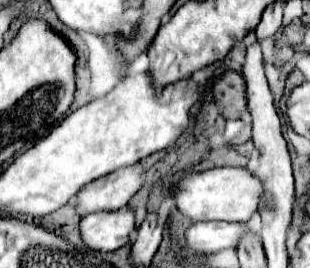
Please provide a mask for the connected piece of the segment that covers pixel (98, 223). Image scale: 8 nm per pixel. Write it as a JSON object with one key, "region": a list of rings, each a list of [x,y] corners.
{"region":[[[121,208],[115,212],[97,212],[81,220],[81,240],[89,250],[113,252],[127,244],[129,234],[135,230],[133,210]]]}

